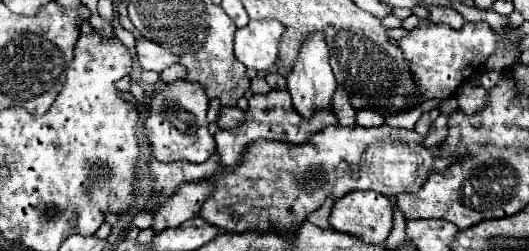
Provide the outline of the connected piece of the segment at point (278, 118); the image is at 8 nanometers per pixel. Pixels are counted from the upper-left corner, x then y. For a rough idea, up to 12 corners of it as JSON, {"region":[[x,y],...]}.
{"region":[[286,89],[252,95],[244,123],[214,135],[232,169],[252,141],[304,143],[338,125],[332,109],[304,119]]}

